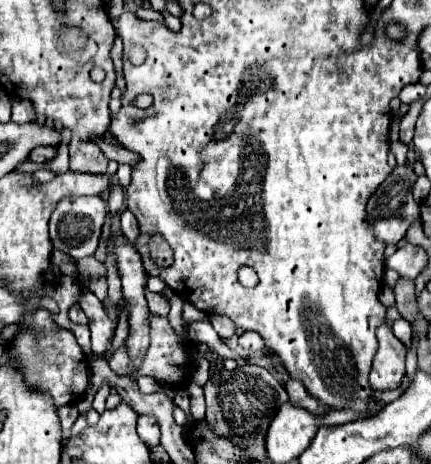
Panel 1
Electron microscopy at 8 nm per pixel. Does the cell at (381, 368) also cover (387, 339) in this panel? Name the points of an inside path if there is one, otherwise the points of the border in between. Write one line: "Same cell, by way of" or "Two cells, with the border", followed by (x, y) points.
Same cell, by way of (390, 352)

